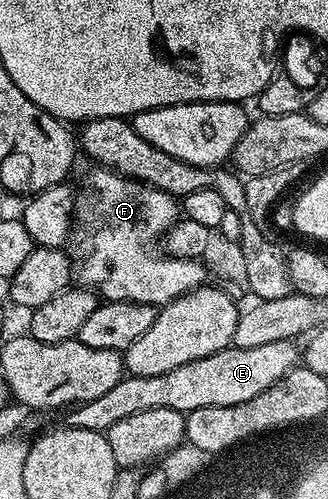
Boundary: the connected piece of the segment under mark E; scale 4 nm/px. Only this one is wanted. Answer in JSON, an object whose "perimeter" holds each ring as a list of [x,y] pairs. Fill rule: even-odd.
{"perimeter":[[[290,340],[266,342],[266,346],[249,348],[229,346],[206,358],[186,362],[186,366],[178,366],[178,370],[170,370],[166,374],[125,375],[114,386],[114,390],[106,390],[102,398],[83,401],[75,409],[77,412],[70,420],[71,427],[107,433],[108,428],[114,426],[114,422],[130,418],[130,414],[138,414],[138,410],[165,408],[187,414],[199,408],[250,402],[250,398],[258,398],[258,394],[277,384],[284,375],[297,367],[295,364],[301,359],[302,352],[299,347],[295,348],[296,346]]]}

